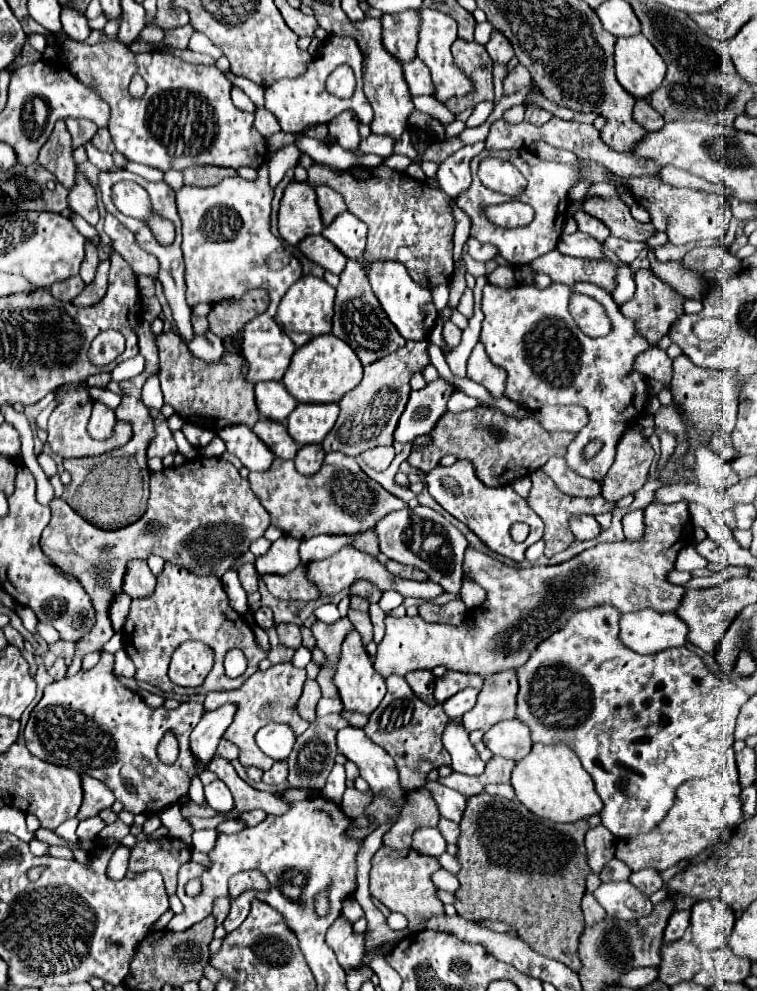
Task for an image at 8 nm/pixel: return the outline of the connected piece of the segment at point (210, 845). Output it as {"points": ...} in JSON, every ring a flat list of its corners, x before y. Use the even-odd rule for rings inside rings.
{"points":[[216,829,200,830,197,833,193,833,192,844,196,850,207,854,214,848,217,834]]}

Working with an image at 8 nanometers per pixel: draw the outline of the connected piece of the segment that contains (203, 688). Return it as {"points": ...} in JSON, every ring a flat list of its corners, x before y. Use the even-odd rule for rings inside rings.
{"points":[[167,562,167,564,163,566,163,572,157,576,155,592,153,592,149,598,133,598,133,600,131,600,131,608,129,608,125,626,123,626,123,650,129,654,129,658,131,658,133,664,137,666,137,672,135,672,135,678,137,678,137,680,151,682,153,686,161,688,163,692,177,692,177,694,179,694,179,690,183,690,183,686,177,686,177,684,173,684,173,682,169,680,167,668,169,668,169,660,171,660,173,650,175,650,181,642,187,642,187,640,201,640,201,642,205,642,207,646,213,646,213,652,215,652,215,664,213,664,212,670,207,676,208,678,204,680,201,686,197,686,197,690,199,690,201,694,207,694,207,692,211,692,211,690,235,690,235,688,239,688,253,672,259,670,259,662,261,662,263,658,267,658,267,652,261,650,261,646,257,644,251,626,245,622,245,618,243,618,241,614,237,614,237,612,229,606,229,600,225,598,225,590,223,590,223,584,221,584,219,578,213,578,213,576,195,576,195,574,191,574,189,570],[231,648,243,650,243,652,245,652,245,658,247,658,247,662,249,662,249,664,247,664,247,670,245,670,239,678,229,678,229,676,225,676,225,670,223,670,225,654,227,654]]}

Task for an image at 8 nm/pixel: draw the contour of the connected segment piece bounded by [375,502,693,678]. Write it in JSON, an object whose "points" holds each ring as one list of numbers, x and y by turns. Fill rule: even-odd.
{"points":[[651,502,643,512,645,536,641,542,623,540,599,544,557,566,511,568,469,546,465,550,463,576,469,576,487,592,483,606,473,610,475,630,467,630,465,624,429,624,419,616,387,616,387,632,377,646,375,656,377,672,387,678,391,674,405,676,409,670,447,666,449,670,491,676,525,664,531,650,535,650,541,640,549,638,549,634,559,630,567,618,583,608,611,604,623,614,643,608,675,612,685,596,685,588,669,584,667,572,673,570,677,552,693,540,689,508,687,502]]}

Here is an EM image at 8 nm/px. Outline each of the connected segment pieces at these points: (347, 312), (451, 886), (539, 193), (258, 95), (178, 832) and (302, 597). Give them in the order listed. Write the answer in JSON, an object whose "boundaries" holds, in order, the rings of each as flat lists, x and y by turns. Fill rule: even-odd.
{"boundaries":[[[347,262,345,270,341,272,341,282,337,286,337,298,335,298,335,316,333,316,331,334,345,340,357,352,359,360,365,366,383,358,389,352,395,352,401,344,405,344,405,340,401,338,397,328,389,322,385,310,379,306,359,262]],[[441,868,441,870,433,872,433,884,435,884,437,888,441,888,441,890,451,892,451,894,455,894,455,892,457,892,457,888,459,888,457,878,455,878,449,870,445,870,445,868]],[[521,148,521,150,499,150,499,152,491,152,491,150,483,150,480,154,473,158,471,161,471,173,473,182,469,186,469,190,465,194,461,194,461,198,455,200,455,204,471,218,471,236,477,238,479,242,489,242,489,244,495,244,499,248,499,254,509,260,511,264,523,264,523,262,531,262,535,260,535,256,539,254,547,254,549,250,553,250,557,246,557,240,563,232,563,216,565,216,565,210,567,210,567,190,579,180,579,178,587,178,591,182,607,182,607,170,599,164,593,164,593,162,587,162,583,160,581,162,587,172,583,176,579,176,575,172,573,166,569,164,555,164,555,162,543,162,539,160,533,152],[489,156,497,156,497,158,507,158,525,178,527,178,527,188,519,194,519,196,503,196,503,194,497,194,485,186,481,186,479,178,477,178,477,168,479,168,479,162,483,158,489,158],[509,200,519,200,519,202,525,202,525,204,531,204,533,210,535,210,535,220,525,226,525,228,513,228,513,230,501,230,497,226,493,226,489,220,485,220,485,216,481,214,481,208,483,206,489,206,489,204,501,204,501,202,509,202]],[[225,74,235,86,239,86,253,102,255,102,255,106,263,106,263,88,261,86,257,86,255,82,251,82,251,80,247,80,247,78,243,78,243,76,233,76,233,74]],[[173,804,173,806,167,806,165,810,161,810,159,814,163,826,169,830,169,836,173,838,179,838,179,840,191,840,191,824,181,816,179,812,179,804]],[[302,563,301,566,297,566,297,570,283,576,265,574,263,582,275,598,308,602,319,598,320,593,317,586,307,578,306,572,307,565]]]}

